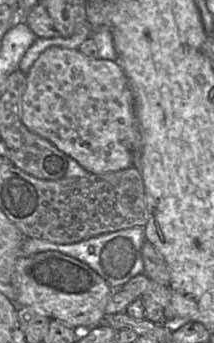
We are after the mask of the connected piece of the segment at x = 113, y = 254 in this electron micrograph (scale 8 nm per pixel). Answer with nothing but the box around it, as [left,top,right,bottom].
[22,227,145,290]

